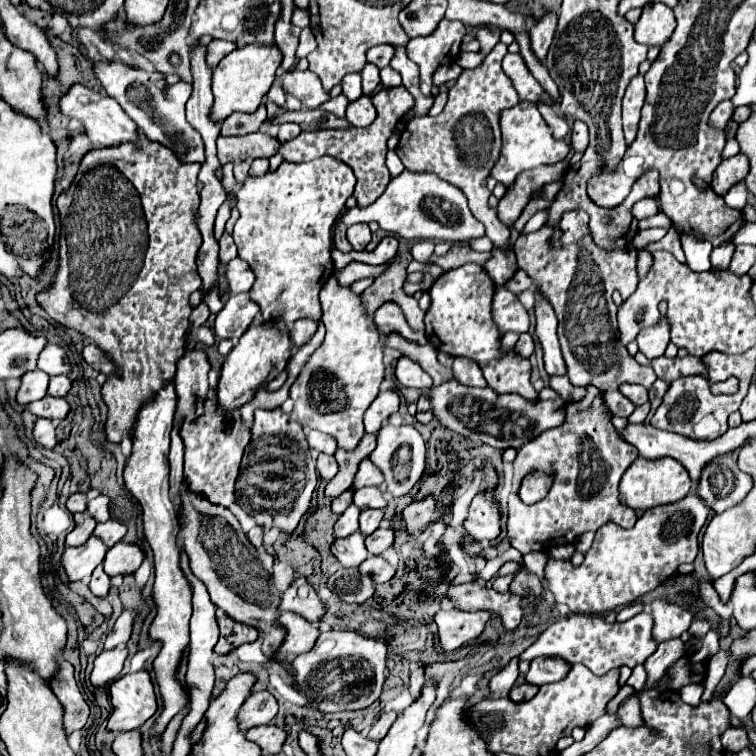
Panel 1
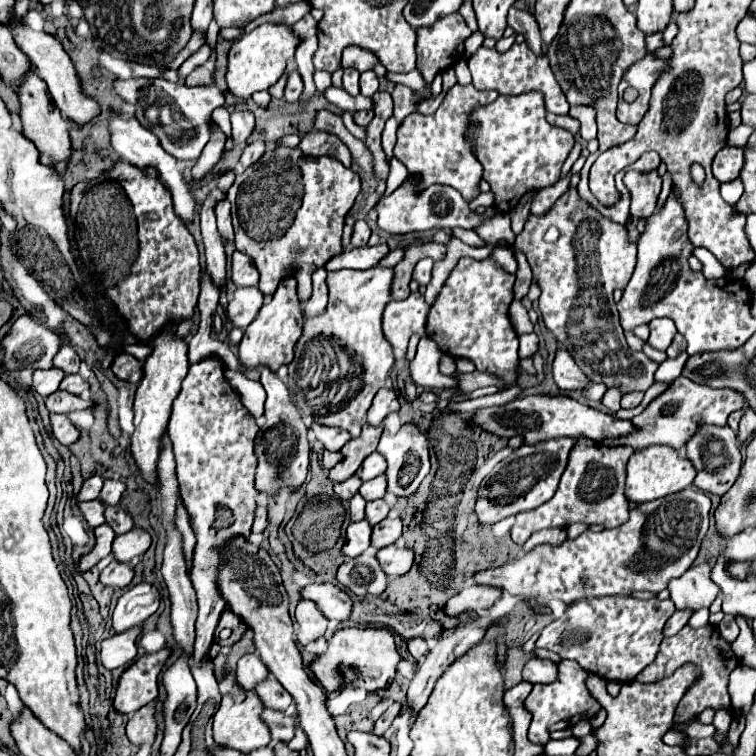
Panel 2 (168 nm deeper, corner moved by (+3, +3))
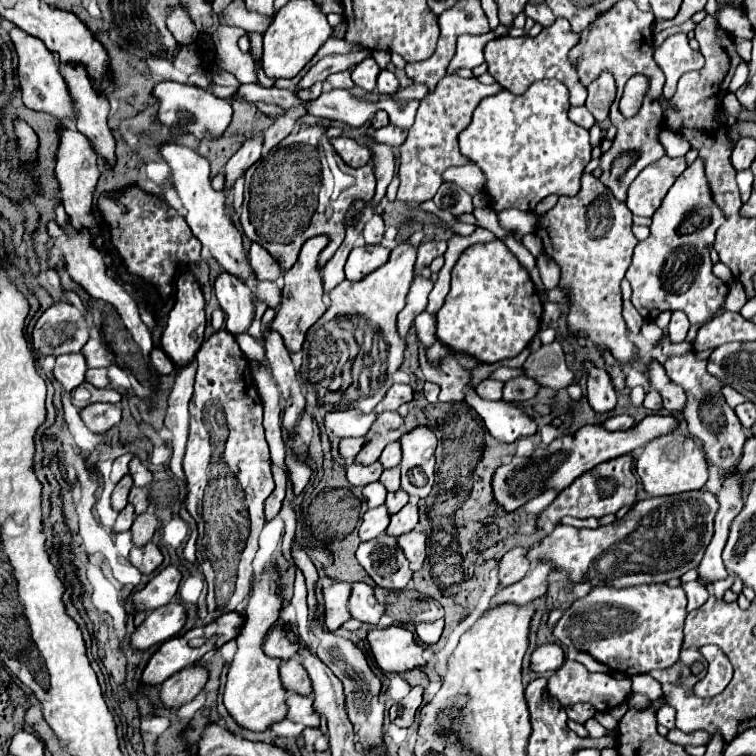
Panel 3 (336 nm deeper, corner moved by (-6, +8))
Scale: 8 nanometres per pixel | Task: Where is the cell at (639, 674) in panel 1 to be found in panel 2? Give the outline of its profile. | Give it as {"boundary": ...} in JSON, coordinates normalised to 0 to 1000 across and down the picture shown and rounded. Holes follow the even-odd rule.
{"boundary":[[[937,827],[931,832],[905,829],[897,840],[886,843],[886,845],[878,845],[868,872],[849,890],[844,890],[844,896],[839,901],[844,901],[844,903],[876,901],[876,898],[886,896],[886,890],[892,890],[894,885],[899,885],[907,877],[921,880],[926,893],[923,893],[921,903],[910,911],[910,917],[902,922],[902,927],[897,933],[897,940],[894,940],[894,948],[892,948],[894,956],[905,956],[905,954],[926,946],[926,940],[934,938],[934,935],[942,935],[942,938],[963,935],[966,938],[966,919],[963,919],[960,909],[963,909],[963,893],[976,880],[976,872],[971,869],[968,858],[966,858],[966,851],[952,845],[950,832],[942,829],[942,827]]]}

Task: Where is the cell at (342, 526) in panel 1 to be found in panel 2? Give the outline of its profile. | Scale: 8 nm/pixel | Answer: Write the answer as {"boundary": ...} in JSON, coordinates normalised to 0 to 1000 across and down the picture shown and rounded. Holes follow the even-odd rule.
{"boundary":[[[468,655],[463,660],[463,671],[460,671],[463,689],[479,689],[481,687],[481,668],[484,668],[484,663],[476,655]]]}

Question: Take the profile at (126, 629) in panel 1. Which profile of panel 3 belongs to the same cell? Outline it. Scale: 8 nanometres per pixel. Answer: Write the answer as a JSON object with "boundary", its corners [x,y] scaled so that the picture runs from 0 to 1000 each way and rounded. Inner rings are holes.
{"boundary":[[[231,749],[216,751],[202,767],[197,767],[197,772],[189,780],[184,780],[176,788],[179,804],[200,810],[200,807],[205,807],[210,802],[218,802],[234,786],[239,765],[242,765],[242,759]]]}

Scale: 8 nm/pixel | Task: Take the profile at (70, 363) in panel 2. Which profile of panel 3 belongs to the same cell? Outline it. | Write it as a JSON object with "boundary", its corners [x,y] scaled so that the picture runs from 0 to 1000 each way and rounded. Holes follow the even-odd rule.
{"boundary":[[[120,447],[118,455],[112,455],[112,460],[107,466],[115,471],[118,487],[139,487],[139,484],[149,481],[149,471],[144,468],[144,460],[139,458],[136,450]]]}

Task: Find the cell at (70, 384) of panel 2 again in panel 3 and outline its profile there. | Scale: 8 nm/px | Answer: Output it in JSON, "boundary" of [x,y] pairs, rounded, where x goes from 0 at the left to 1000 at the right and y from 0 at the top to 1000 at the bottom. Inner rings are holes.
{"boundary":[[[118,487],[115,489],[115,505],[123,508],[126,513],[142,513],[144,511],[144,497],[142,497],[142,487]]]}

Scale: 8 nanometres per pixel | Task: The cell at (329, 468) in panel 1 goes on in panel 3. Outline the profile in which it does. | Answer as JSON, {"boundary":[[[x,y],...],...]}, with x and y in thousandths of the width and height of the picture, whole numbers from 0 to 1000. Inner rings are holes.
{"boundary":[[[454,579],[454,582],[451,582],[451,590],[448,590],[451,603],[454,603],[456,608],[470,608],[470,603],[472,603],[475,595],[480,593],[480,587],[483,587],[483,579]]]}

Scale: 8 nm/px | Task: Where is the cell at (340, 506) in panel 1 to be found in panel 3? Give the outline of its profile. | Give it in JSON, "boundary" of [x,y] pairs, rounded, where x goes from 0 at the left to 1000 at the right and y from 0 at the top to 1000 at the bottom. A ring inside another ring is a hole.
{"boundary":[[[467,611],[464,616],[459,616],[459,632],[462,632],[462,638],[467,643],[475,643],[475,646],[480,646],[480,643],[501,635],[504,624],[507,624],[504,611],[493,611],[493,614],[485,614],[485,616],[480,616],[475,611]]]}

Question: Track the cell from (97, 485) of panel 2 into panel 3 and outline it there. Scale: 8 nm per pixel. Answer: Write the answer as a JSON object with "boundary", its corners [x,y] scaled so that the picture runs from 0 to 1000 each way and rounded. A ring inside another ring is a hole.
{"boundary":[[[165,598],[163,603],[157,603],[152,611],[149,611],[149,624],[147,624],[147,638],[155,640],[168,624],[171,624],[171,611],[176,608],[176,598]]]}

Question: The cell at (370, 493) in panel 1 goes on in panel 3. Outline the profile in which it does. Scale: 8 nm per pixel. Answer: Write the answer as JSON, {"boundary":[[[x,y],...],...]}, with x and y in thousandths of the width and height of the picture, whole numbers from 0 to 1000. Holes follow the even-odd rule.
{"boundary":[[[522,616],[522,619],[512,619],[512,622],[504,627],[501,635],[509,640],[509,646],[512,646],[515,651],[528,648],[528,646],[530,646],[530,640],[528,640],[528,616]]]}

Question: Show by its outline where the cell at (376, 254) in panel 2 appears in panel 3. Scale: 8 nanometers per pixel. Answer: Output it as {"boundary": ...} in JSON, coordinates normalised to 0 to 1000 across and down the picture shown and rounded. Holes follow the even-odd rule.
{"boundary":[[[504,323],[499,325],[472,325],[467,328],[464,339],[459,341],[456,349],[456,368],[470,373],[483,368],[485,362],[491,362],[493,357],[499,357],[501,352],[507,352],[515,341],[515,331],[507,328]]]}

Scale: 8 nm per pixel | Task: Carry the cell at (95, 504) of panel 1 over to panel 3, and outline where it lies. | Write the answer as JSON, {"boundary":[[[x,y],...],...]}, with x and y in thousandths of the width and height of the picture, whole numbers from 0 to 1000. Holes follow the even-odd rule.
{"boundary":[[[176,606],[176,608],[173,608],[171,627],[176,630],[179,643],[194,643],[194,640],[200,640],[200,635],[202,635],[200,622],[197,622],[194,616],[189,616],[189,611],[187,611],[184,606]]]}

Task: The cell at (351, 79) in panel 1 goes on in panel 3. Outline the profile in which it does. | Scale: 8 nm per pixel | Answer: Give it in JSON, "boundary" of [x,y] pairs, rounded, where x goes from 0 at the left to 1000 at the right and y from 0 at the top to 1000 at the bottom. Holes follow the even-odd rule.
{"boundary":[[[488,74],[483,77],[478,85],[472,85],[464,95],[464,106],[478,114],[480,119],[493,119],[496,111],[499,111],[499,101],[501,101],[504,90],[499,87],[499,82]]]}

